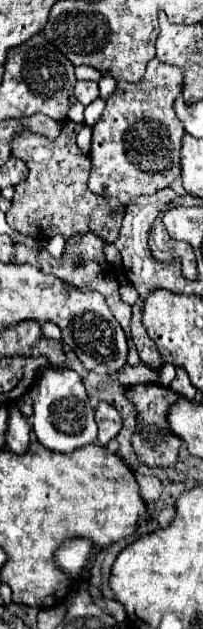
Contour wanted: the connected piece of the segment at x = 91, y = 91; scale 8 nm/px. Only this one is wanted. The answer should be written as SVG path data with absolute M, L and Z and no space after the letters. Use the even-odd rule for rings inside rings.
M78 82L74 86L74 96L76 96L76 100L80 100L86 106L92 100L96 100L96 96L98 96L98 84L96 82Z

